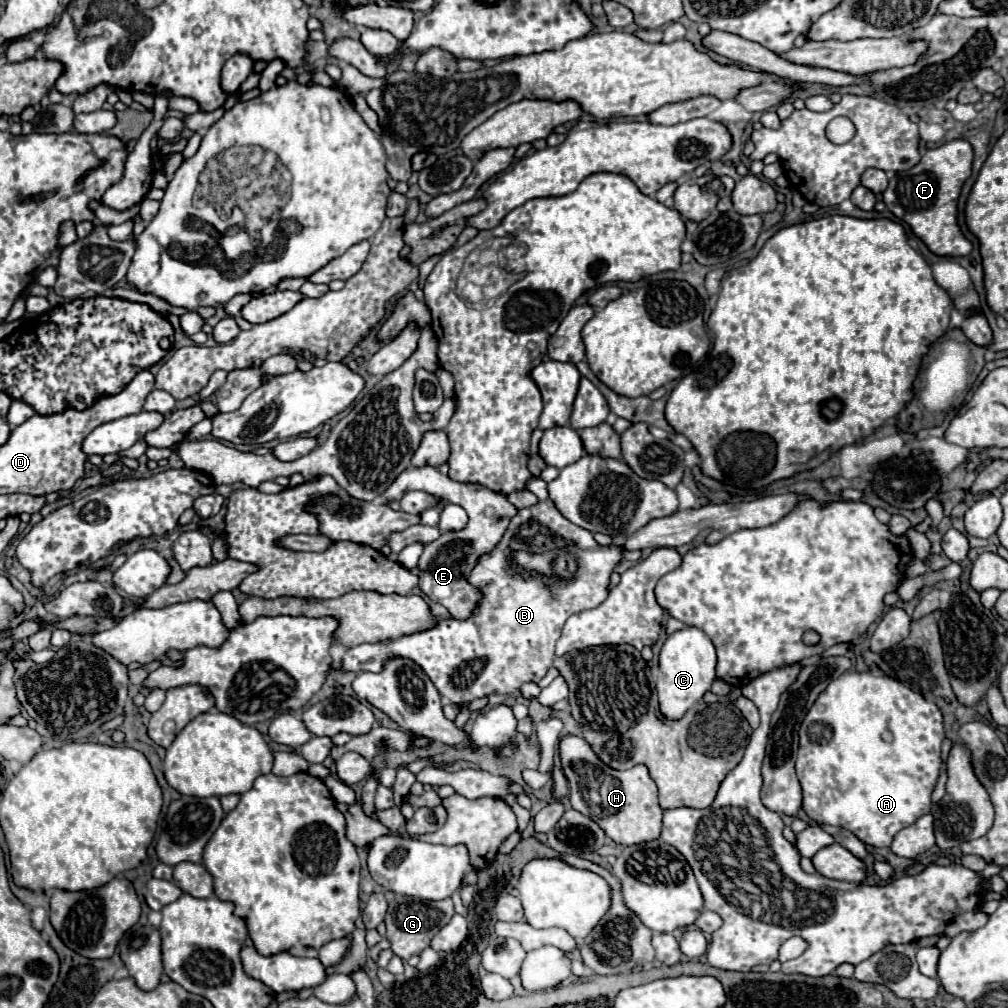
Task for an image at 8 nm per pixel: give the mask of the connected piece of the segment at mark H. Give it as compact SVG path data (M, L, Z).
M565 735L559 739L559 759L571 785L571 805L585 813L587 801L589 817L607 833L607 837L623 847L659 839L663 809L659 807L657 785L649 777L649 769L645 765L615 771L609 765L603 765L591 745L587 745L587 741L579 735Z

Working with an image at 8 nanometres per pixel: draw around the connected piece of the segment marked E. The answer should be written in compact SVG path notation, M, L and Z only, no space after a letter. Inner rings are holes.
M429 465L419 467L419 469L417 467L405 469L393 481L393 485L383 493L383 499L389 501L389 503L401 501L401 497L407 491L415 491L415 489L443 497L449 503L461 505L469 513L469 523L467 523L465 529L461 529L459 533L453 533L453 535L441 535L437 541L429 543L423 549L423 555L419 559L419 589L431 601L445 605L453 617L465 619L465 617L471 615L473 607L477 605L477 601L481 597L479 591L465 581L465 577L473 569L477 557L483 555L483 553L489 553L499 543L501 535L505 533L505 529L509 525L509 519L517 513L517 509L501 493L495 493L495 491L491 491L485 485L479 485L479 483L451 481L447 475L441 475L439 469L429 467Z

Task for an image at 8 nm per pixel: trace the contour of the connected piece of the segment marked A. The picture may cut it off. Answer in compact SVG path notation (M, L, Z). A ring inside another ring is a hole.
M870 671L843 673L841 677L837 677L835 681L829 683L829 687L819 695L815 705L809 709L807 717L801 723L799 737L801 737L801 743L799 743L799 755L797 755L797 775L799 775L799 781L801 781L801 789L803 789L803 811L809 815L811 821L843 827L843 829L855 833L855 837L859 837L865 845L889 847L893 837L901 829L913 825L921 815L927 815L931 811L931 793L933 793L937 779L941 775L941 743L945 739L943 715L941 715L941 711L937 709L935 703L923 699L923 695L911 691L903 683L883 674L875 675Z

